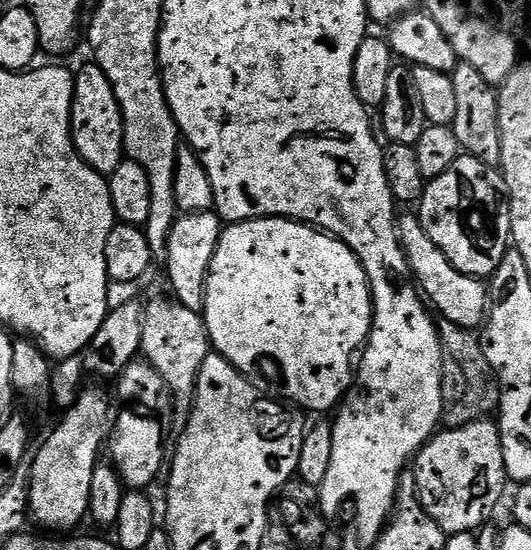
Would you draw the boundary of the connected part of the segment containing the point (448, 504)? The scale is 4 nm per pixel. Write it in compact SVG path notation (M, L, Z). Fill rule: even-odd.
M495 421L468 422L453 430L443 430L433 434L414 459L416 494L422 508L445 534L479 531L491 519L488 517L504 494L506 475L500 427Z

